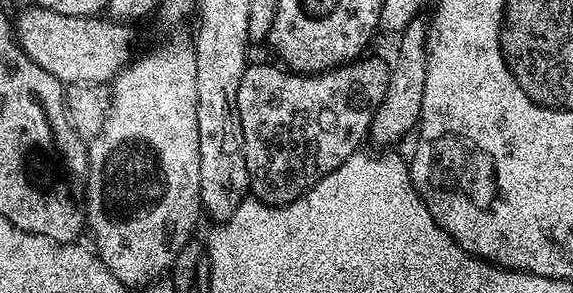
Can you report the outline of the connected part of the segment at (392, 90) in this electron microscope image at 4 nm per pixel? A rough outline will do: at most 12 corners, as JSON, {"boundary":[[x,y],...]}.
{"boundary":[[424,16],[396,38],[389,86],[368,140],[393,147],[421,119],[429,27]]}

